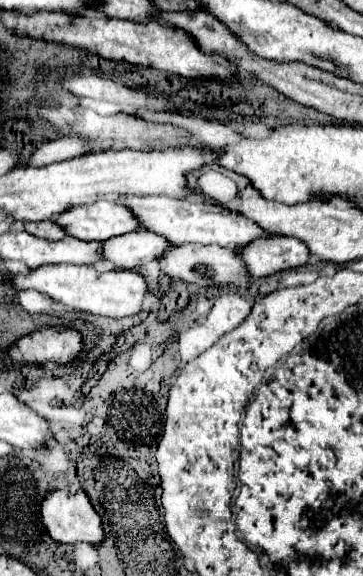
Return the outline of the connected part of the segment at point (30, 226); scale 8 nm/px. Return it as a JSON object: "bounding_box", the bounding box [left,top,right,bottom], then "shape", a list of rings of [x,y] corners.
{"bounding_box":[25,221,67,239],"shape":[[[27,221],[25,231],[43,239],[63,239],[63,235],[67,235],[67,231],[53,221]]]}

